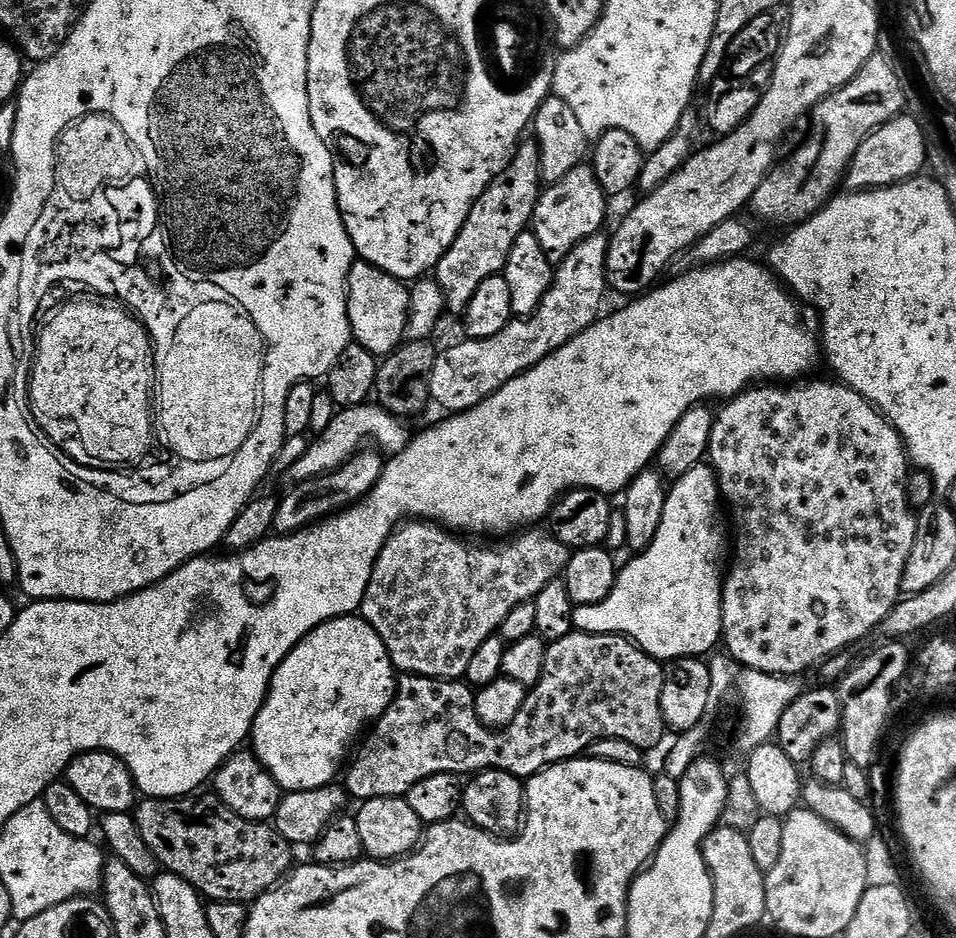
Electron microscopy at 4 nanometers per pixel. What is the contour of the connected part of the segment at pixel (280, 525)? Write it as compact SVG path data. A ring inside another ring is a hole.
M365 450L358 453L350 462L346 462L336 472L317 476L304 484L289 487L289 492L284 497L282 495L279 497L276 506L275 531L280 534L301 532L303 528L311 528L313 524L359 503L372 493L378 478L382 478L385 463L385 457L379 451Z

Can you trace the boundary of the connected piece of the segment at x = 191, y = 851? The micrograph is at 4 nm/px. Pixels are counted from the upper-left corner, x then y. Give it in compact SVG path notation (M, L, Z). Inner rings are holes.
M204 795L175 800L141 799L134 815L142 842L154 850L161 866L190 882L201 897L242 905L255 902L292 871L293 845L271 823L242 818L227 808L219 796Z

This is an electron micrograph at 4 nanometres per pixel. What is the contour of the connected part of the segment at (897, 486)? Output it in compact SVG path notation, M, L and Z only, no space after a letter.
M831 379L807 380L787 386L749 386L731 397L721 407L725 408L715 413L707 455L711 468L716 472L716 481L720 484L720 494L730 513L731 523L732 520L736 523L736 557L733 560L731 557L724 581L722 644L729 656L741 666L778 676L799 676L806 673L807 668L815 669L830 657L848 650L844 648L866 639L875 628L877 631L883 625L902 596L902 574L906 570L910 550L914 550L918 519L908 501L910 461L898 430L894 430L892 423L853 388Z

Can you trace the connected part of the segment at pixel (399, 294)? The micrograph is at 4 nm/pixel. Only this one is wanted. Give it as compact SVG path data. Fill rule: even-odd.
M357 259L348 275L348 317L353 341L366 346L366 350L370 350L378 358L388 356L405 343L404 331L410 310L408 290L409 285L405 281Z

